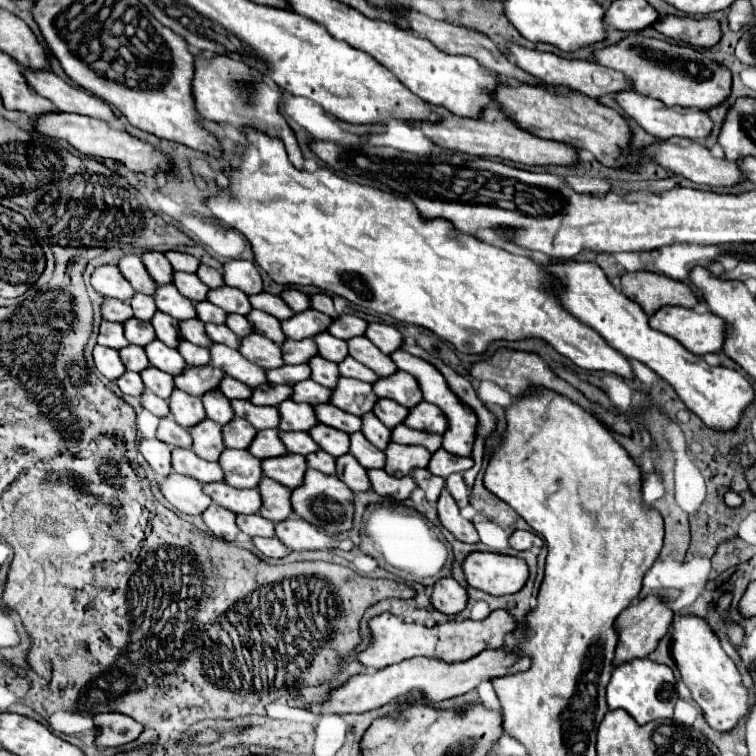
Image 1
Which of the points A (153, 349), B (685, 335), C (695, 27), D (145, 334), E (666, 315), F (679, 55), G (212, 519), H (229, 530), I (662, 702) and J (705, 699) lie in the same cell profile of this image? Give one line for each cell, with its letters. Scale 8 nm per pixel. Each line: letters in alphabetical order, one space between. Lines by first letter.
A
B E
C
D
F
G H
I
J

